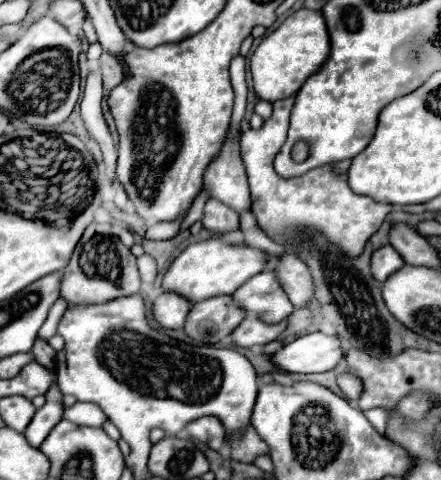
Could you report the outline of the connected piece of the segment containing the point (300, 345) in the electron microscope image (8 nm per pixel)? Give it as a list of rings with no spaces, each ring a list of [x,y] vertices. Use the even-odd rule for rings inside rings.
[[[316,331],[290,341],[270,359],[280,371],[310,375],[334,369],[340,363],[342,355],[344,349],[336,335],[324,335]]]

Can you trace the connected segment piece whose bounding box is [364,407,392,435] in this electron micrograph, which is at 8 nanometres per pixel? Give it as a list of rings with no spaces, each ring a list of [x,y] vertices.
[[[376,407],[376,409],[368,409],[364,415],[366,415],[366,419],[372,423],[372,427],[378,431],[378,433],[386,433],[386,425],[388,425],[388,419],[390,419],[390,413],[392,411],[388,411],[388,409],[384,409],[384,407]]]

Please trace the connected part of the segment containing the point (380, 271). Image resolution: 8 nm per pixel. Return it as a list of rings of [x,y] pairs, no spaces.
[[[384,245],[372,253],[370,271],[376,281],[384,281],[388,275],[398,271],[402,265],[404,265],[404,261],[398,255],[398,251],[392,245]]]

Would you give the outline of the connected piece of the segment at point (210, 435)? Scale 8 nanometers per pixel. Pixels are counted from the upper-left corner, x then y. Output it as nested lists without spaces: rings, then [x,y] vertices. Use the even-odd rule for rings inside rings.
[[[200,417],[186,425],[186,433],[190,439],[204,443],[210,449],[220,449],[224,445],[224,429],[222,423],[214,417]]]

